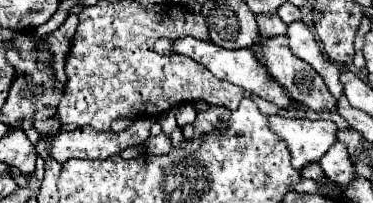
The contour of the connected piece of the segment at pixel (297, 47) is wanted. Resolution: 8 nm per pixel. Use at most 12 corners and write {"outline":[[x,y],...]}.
{"outline":[[303,22],[287,28],[289,48],[309,62],[331,96],[339,100],[343,84],[339,66],[333,66],[321,52]]}

